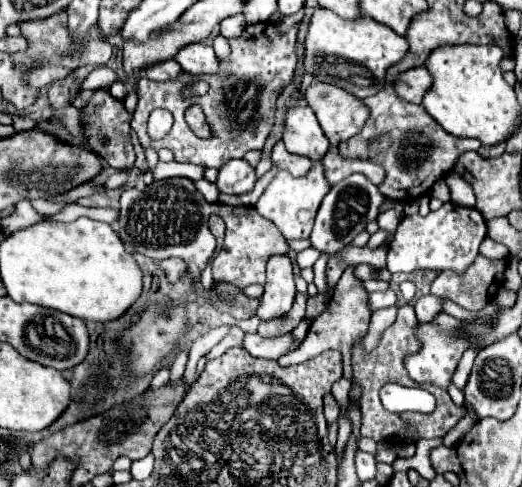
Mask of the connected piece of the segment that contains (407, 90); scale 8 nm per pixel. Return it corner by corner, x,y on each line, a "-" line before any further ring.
425,66
413,68
413,70
399,76
399,80
395,84
395,92
397,92
397,96
401,96
407,102
421,104
425,92
429,90
431,80
433,78
429,76
429,70

